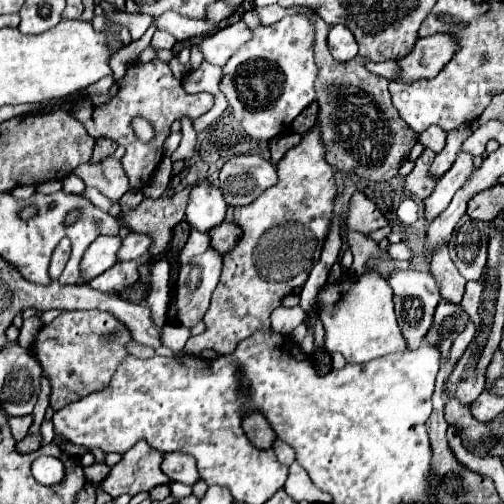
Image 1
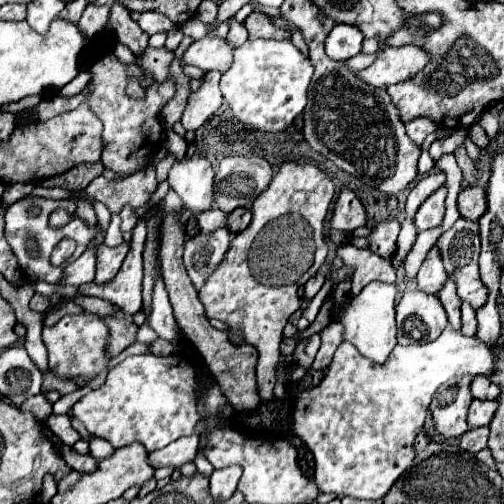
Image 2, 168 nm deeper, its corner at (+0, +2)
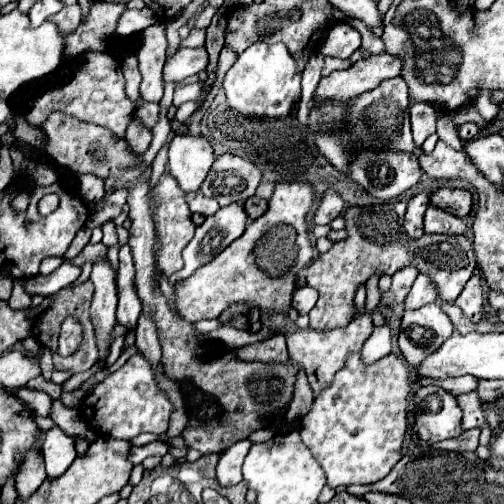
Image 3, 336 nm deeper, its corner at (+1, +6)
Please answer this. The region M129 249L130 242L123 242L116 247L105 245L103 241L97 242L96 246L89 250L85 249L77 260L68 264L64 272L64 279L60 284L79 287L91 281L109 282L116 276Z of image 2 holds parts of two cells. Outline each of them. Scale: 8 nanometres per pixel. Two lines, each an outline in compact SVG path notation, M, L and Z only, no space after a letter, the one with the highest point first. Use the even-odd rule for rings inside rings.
M103 241L97 242L97 266L94 282L105 283L116 276L123 259L130 249L130 242L123 242L116 247L105 245Z
M97 247L85 249L85 252L74 260L73 263L68 264L65 269L64 279L60 284L65 286L82 286L86 282L94 281L97 266Z

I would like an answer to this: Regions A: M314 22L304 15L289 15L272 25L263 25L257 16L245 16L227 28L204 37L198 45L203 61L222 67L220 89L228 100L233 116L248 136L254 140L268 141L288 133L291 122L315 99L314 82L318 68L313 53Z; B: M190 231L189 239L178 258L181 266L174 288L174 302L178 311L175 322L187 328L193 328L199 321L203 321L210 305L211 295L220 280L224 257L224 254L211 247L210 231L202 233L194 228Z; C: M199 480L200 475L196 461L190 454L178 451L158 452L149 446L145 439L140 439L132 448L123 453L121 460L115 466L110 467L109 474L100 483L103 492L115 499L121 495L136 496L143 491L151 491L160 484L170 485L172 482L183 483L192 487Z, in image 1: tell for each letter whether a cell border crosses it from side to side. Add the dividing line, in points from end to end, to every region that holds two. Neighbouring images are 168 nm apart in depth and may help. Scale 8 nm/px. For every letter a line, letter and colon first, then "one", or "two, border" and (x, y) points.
A: two, border (243, 19), (252, 35), (231, 55), (223, 67)
B: two, border (210, 247), (202, 253), (191, 257), (181, 265)
C: two, border (162, 453), (160, 470), (171, 482)

